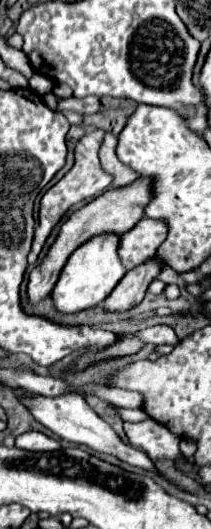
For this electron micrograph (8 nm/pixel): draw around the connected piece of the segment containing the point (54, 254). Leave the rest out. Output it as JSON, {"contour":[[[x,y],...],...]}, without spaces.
{"contour":[[[136,179],[132,185],[128,185],[126,189],[110,189],[104,191],[100,197],[96,197],[94,201],[90,201],[88,205],[84,205],[82,209],[74,211],[60,227],[56,241],[50,245],[46,257],[28,273],[28,287],[26,287],[26,295],[28,301],[32,305],[40,303],[42,299],[46,299],[56,281],[58,275],[62,271],[62,267],[66,265],[68,257],[80,247],[84,245],[84,241],[90,241],[92,237],[104,235],[104,233],[114,233],[114,235],[122,235],[126,231],[130,231],[142,217],[144,217],[144,205],[150,201],[150,181],[142,181]]]}

